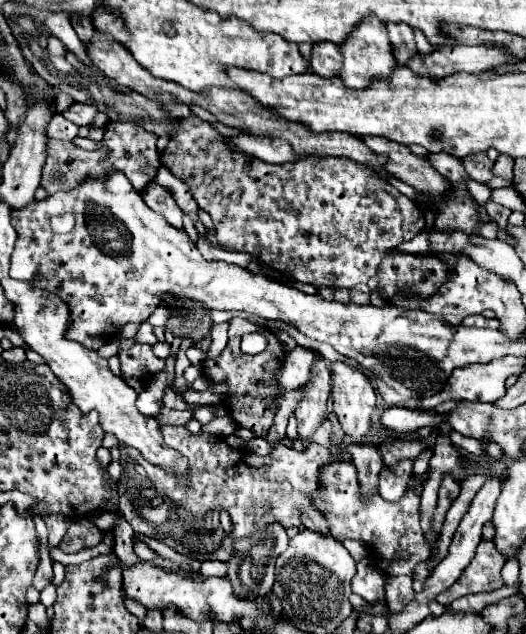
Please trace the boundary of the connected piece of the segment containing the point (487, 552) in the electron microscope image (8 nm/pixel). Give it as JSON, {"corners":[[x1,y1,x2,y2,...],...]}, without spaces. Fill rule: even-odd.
{"corners":[[481,540,477,546,475,558,469,562,469,566,463,570,461,578,447,590,443,592,437,600,441,604,451,604,453,600,473,594,473,592,491,592,503,586,501,580,501,568,505,560,501,560,501,554,493,548,493,542]]}

